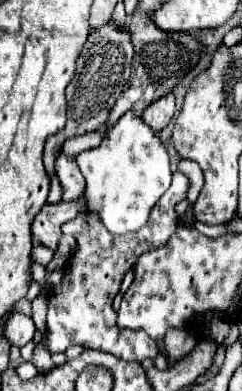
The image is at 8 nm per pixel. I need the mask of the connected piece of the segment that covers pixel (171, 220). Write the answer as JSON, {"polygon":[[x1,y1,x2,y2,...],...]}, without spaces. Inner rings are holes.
{"polygon":[[180,171,174,173,170,189,162,195,162,199,154,205,150,221,144,229,128,235,112,235,102,229,102,221,88,213,88,233,78,235,78,249,66,261,64,279,48,297,48,335,46,343,50,353,62,353,70,345,84,345,90,349,102,349,106,353,114,353,114,357,124,361,142,361,142,359,156,359,158,347,144,331,132,329,118,329,116,327,116,311,112,309,112,301,120,291,120,283,124,275,132,269,134,261,148,251,160,249,166,241,174,235,178,227,178,217,174,213,176,203,184,201,188,195,188,177]]}

